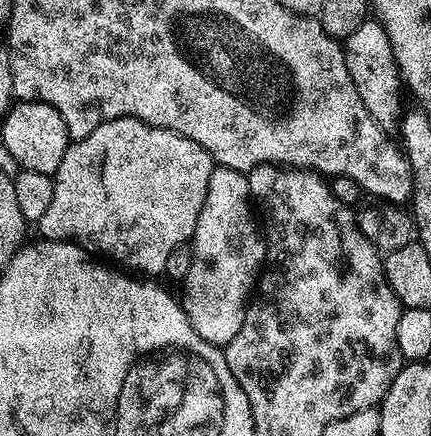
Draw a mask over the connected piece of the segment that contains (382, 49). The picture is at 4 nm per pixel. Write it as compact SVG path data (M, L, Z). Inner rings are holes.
M365 20L361 23L361 27L357 27L357 31L353 31L353 35L349 35L342 42L342 47L345 67L349 67L349 75L353 75L353 87L357 87L357 95L361 95L361 103L365 103L365 111L369 111L369 115L373 115L373 119L377 119L377 123L382 129L394 130L405 112L405 105L402 105L403 99L399 95L399 89L401 90L399 67L395 62L393 47L389 43L389 35L385 31L385 27L380 25L378 20Z

